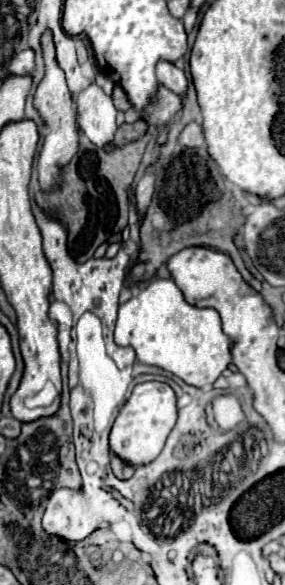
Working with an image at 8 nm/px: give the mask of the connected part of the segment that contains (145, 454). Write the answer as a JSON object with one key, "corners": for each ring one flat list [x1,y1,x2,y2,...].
{"corners":[[162,381,138,383,114,421,114,427,110,433,112,453,116,453,118,457,122,457,132,465,144,465,154,461,160,455,166,443,166,437,174,427,176,417,178,417,176,395,168,383,162,383]]}

